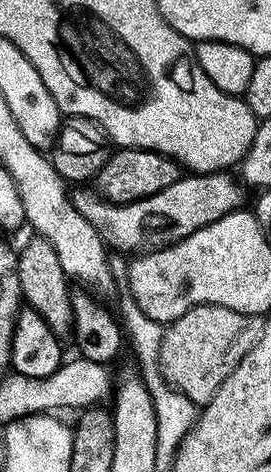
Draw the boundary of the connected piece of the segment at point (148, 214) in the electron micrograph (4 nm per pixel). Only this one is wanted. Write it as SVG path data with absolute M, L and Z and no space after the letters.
M199 172L185 174L179 182L130 204L113 204L97 195L96 191L72 193L72 200L79 213L98 231L114 253L157 254L169 249L197 230L219 222L232 212L240 212L246 207L247 188L236 175L224 172Z

